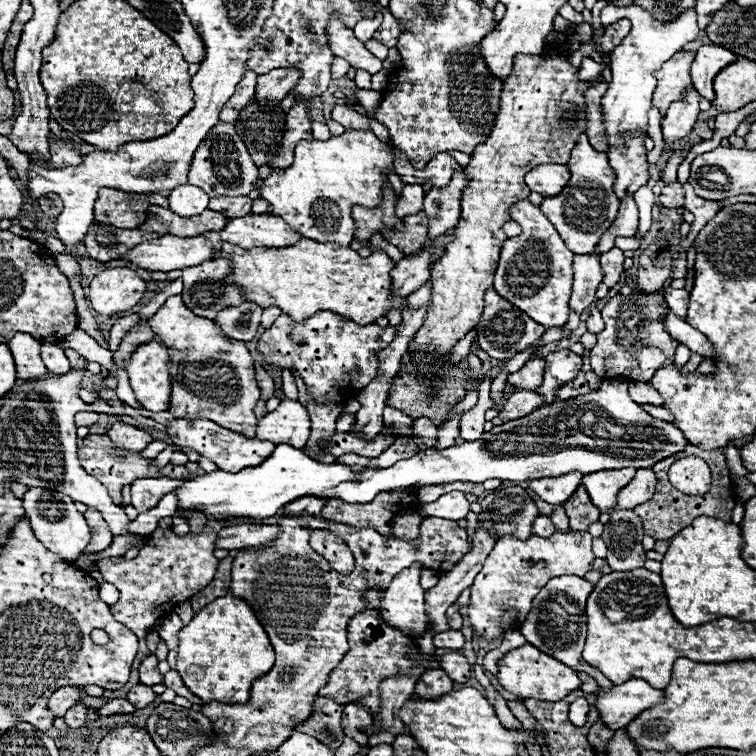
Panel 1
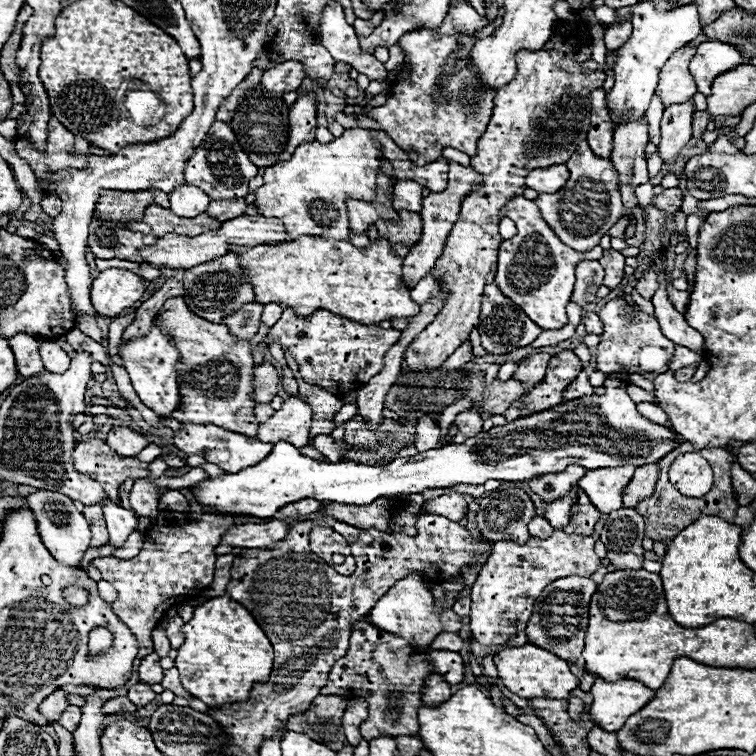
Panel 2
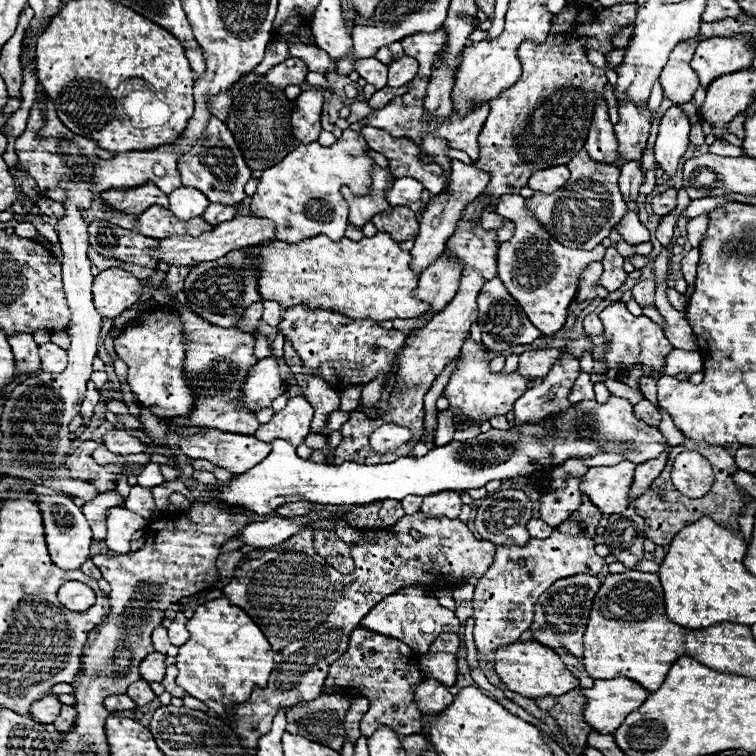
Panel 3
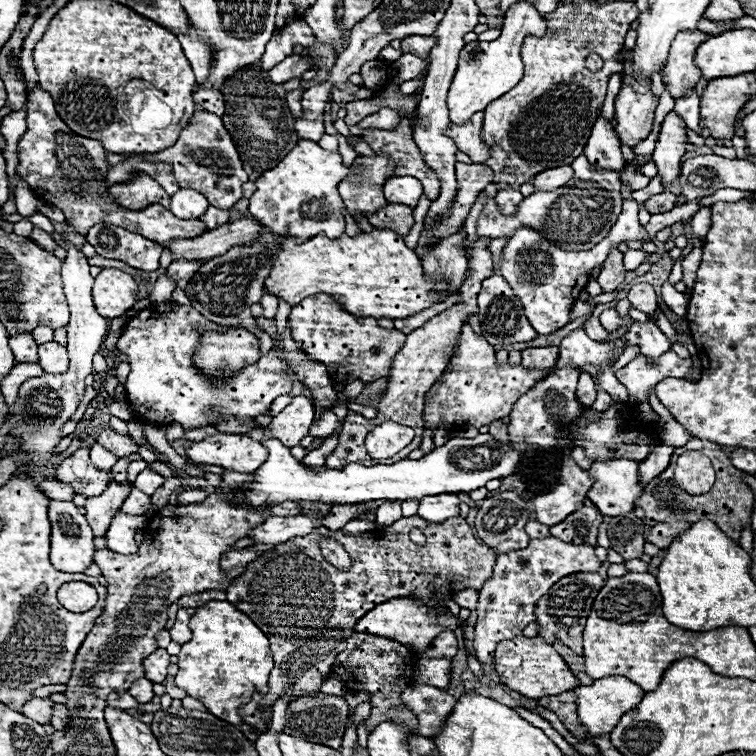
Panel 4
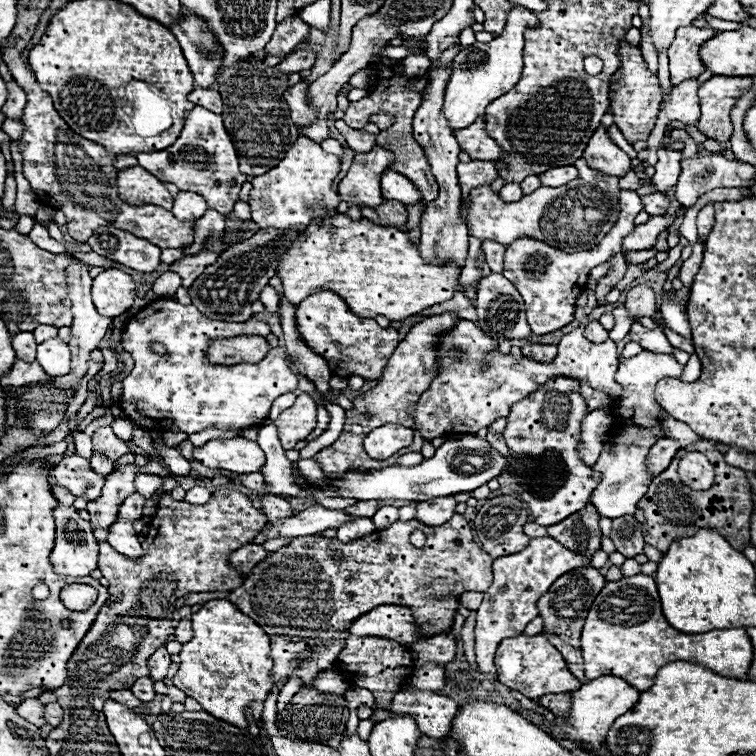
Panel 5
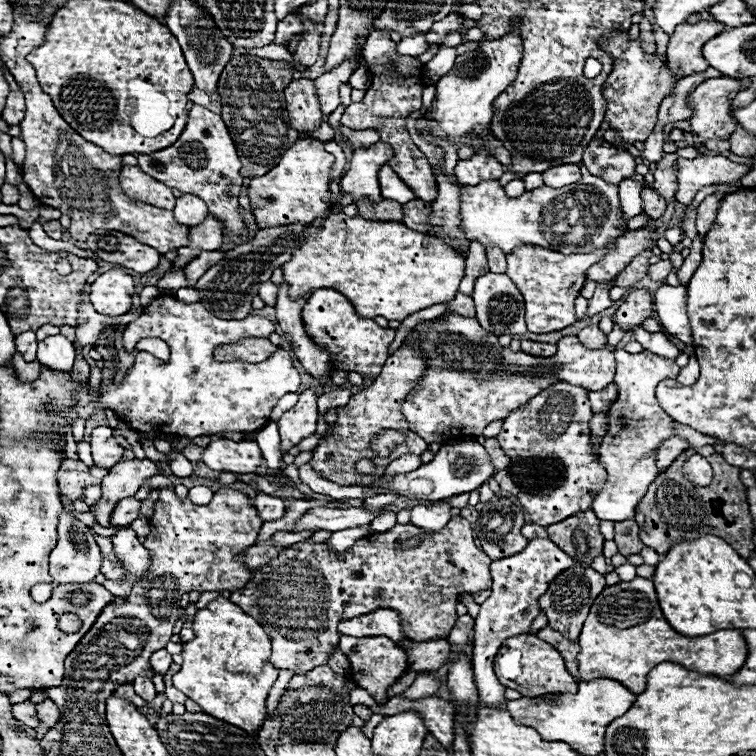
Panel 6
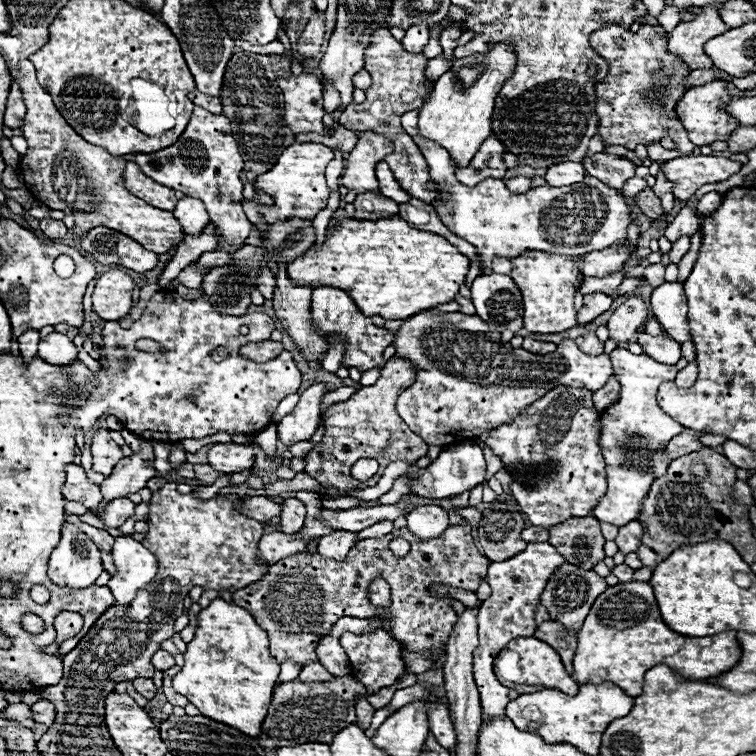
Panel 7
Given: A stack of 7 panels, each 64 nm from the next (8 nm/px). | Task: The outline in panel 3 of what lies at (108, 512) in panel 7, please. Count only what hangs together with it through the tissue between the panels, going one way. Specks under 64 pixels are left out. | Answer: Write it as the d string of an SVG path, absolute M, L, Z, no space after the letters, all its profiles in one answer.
M132 486L130 496L124 502L124 508L140 514L146 520L156 516L156 506L154 506L154 500L152 500L152 492L148 488L142 488L142 486Z

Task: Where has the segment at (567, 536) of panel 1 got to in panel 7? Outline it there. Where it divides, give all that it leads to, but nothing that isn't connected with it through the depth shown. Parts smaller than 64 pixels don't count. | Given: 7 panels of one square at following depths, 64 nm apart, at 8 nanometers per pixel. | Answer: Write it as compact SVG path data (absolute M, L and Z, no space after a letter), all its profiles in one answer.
M530 542L528 548L504 562L490 562L488 566L488 584L492 588L492 594L482 602L480 614L478 614L478 638L480 644L474 654L474 678L480 690L484 720L502 718L506 716L506 706L510 702L508 688L502 686L494 676L494 658L498 656L504 646L520 636L532 636L536 630L534 622L534 608L540 600L540 594L544 592L544 586L556 566L564 564L564 558L556 554L554 546L548 542Z

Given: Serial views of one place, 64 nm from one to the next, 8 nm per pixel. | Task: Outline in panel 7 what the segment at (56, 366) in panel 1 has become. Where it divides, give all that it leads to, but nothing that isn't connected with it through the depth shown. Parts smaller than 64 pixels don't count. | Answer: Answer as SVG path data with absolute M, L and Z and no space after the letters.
M52 332L48 336L44 336L38 344L38 356L46 358L46 362L56 362L56 364L64 364L64 362L72 362L76 360L76 346L74 342L60 332Z

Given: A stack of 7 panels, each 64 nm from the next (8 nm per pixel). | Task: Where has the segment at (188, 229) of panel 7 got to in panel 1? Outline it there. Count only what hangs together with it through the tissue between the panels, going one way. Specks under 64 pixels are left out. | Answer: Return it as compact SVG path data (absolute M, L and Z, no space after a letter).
M180 184L168 194L170 210L180 216L196 216L208 208L210 196L192 184Z

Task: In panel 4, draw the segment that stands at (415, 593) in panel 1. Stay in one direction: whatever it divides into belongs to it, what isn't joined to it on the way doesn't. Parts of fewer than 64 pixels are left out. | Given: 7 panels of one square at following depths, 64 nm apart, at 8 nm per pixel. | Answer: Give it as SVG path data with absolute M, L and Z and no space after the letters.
M392 598L392 602L382 602L380 606L372 608L368 614L364 614L364 618L360 618L354 626L354 632L362 632L362 634L378 634L384 638L392 638L400 644L412 646L418 652L426 650L428 644L446 630L456 630L458 628L458 618L452 616L450 612L434 612L428 610L428 606L420 606L420 602L412 600L412 598Z

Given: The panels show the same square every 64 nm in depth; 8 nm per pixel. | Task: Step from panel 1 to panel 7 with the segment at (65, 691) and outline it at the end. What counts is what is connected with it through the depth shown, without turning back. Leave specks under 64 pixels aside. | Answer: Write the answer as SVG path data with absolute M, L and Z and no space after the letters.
M18 702L18 704L8 704L2 714L4 714L4 718L8 718L8 720L12 720L12 722L18 722L18 724L22 724L22 726L28 726L28 728L34 728L34 726L36 726L36 722L32 722L32 714L30 714L28 706L22 704L22 702Z

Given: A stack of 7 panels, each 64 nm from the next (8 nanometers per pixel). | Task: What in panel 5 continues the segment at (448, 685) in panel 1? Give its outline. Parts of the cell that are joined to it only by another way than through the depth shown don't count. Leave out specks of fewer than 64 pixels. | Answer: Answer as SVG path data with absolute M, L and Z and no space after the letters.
M426 690L398 692L390 708L390 712L394 714L414 716L422 732L438 740L446 740L450 736L452 718L456 710L458 706L452 698L442 696L438 692L426 692Z

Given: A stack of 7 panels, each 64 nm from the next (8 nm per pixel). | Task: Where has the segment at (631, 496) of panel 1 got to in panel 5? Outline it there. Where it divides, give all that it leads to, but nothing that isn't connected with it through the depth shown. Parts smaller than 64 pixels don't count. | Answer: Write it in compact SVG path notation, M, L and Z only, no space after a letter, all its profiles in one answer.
M662 438L658 440L648 454L648 470L652 470L652 476L664 472L668 468L668 464L672 462L672 458L676 456L676 452L680 450L678 442L672 438Z

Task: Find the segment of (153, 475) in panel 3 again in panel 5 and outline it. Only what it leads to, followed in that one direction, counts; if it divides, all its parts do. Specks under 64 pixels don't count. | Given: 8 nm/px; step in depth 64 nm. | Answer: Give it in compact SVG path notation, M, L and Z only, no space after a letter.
M140 474L140 478L136 478L136 490L138 490L138 494L142 494L144 498L150 498L160 486L162 486L162 478L158 478L158 476Z

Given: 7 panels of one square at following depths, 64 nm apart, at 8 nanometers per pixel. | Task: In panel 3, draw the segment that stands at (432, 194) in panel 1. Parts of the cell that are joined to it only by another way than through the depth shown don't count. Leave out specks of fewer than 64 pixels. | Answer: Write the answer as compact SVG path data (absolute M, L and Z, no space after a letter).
M452 160L452 182L448 186L448 190L444 190L442 194L438 194L436 198L430 198L430 204L426 206L424 214L422 214L422 222L420 222L420 232L416 236L416 244L410 250L412 254L412 266L416 266L416 272L424 270L424 266L430 266L438 254L444 250L446 240L454 234L458 220L462 218L464 208L474 202L480 196L480 190L484 190L490 182L490 174L476 168L474 164L462 164L458 160Z

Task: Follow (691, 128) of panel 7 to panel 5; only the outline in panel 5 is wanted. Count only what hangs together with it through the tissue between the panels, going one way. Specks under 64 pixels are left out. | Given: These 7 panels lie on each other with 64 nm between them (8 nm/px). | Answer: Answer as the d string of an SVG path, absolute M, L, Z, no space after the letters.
M712 76L698 88L702 116L696 128L712 140L728 142L732 136L730 110L736 100L752 86L750 76Z

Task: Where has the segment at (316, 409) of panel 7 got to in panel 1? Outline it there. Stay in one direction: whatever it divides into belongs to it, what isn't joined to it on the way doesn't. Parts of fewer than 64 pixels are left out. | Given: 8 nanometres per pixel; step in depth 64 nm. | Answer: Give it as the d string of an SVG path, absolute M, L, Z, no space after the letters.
M284 398L280 406L258 420L256 438L268 440L274 444L288 442L290 446L306 446L310 434L310 416L308 410L298 400Z

